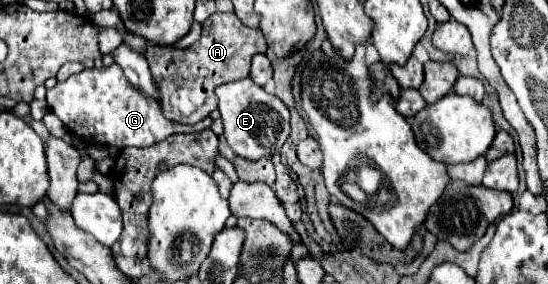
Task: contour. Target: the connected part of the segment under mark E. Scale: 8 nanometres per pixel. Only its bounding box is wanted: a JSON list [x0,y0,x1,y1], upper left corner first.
[215,78,289,160]

